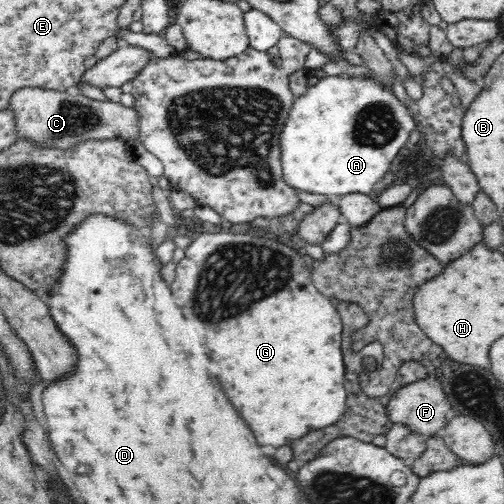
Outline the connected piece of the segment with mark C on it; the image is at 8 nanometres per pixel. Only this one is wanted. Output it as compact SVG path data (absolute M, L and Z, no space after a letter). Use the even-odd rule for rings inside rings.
M18 89L9 108L15 118L16 140L26 139L40 149L67 151L86 141L126 141L139 136L140 122L134 107L94 100L75 90Z

